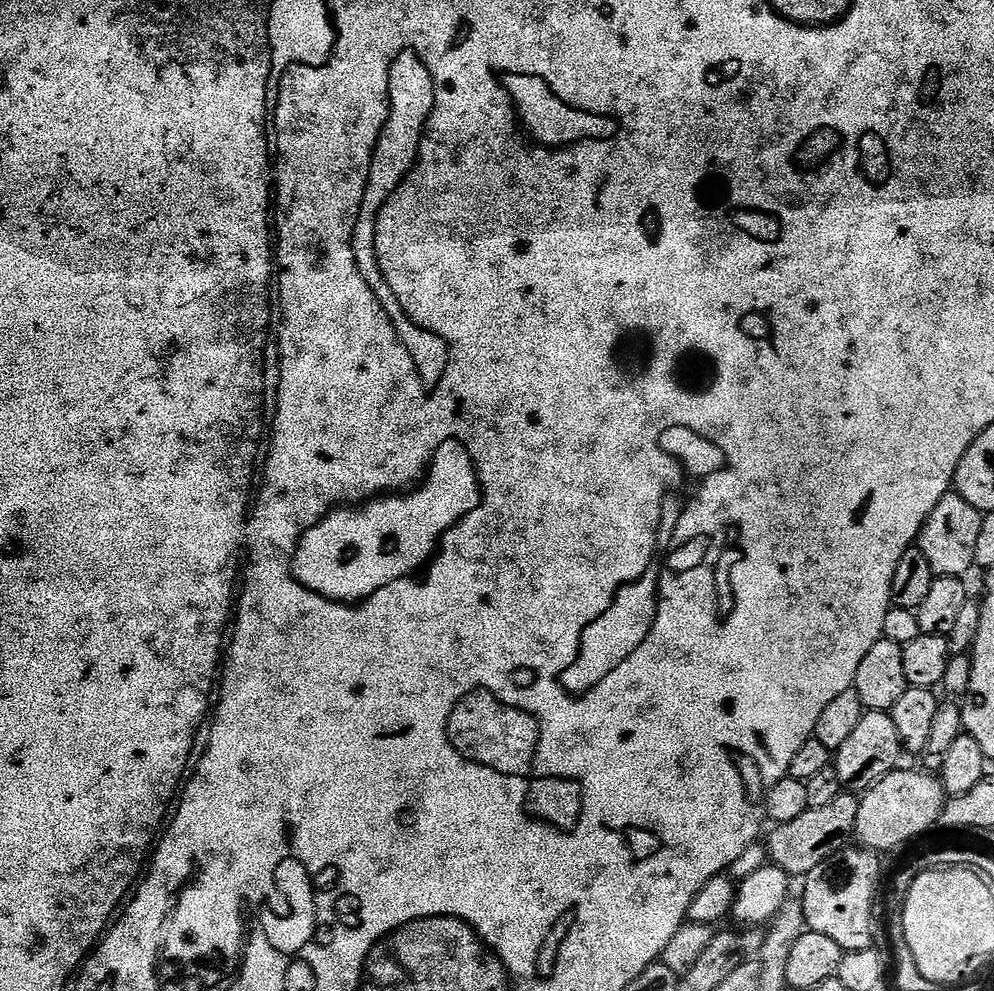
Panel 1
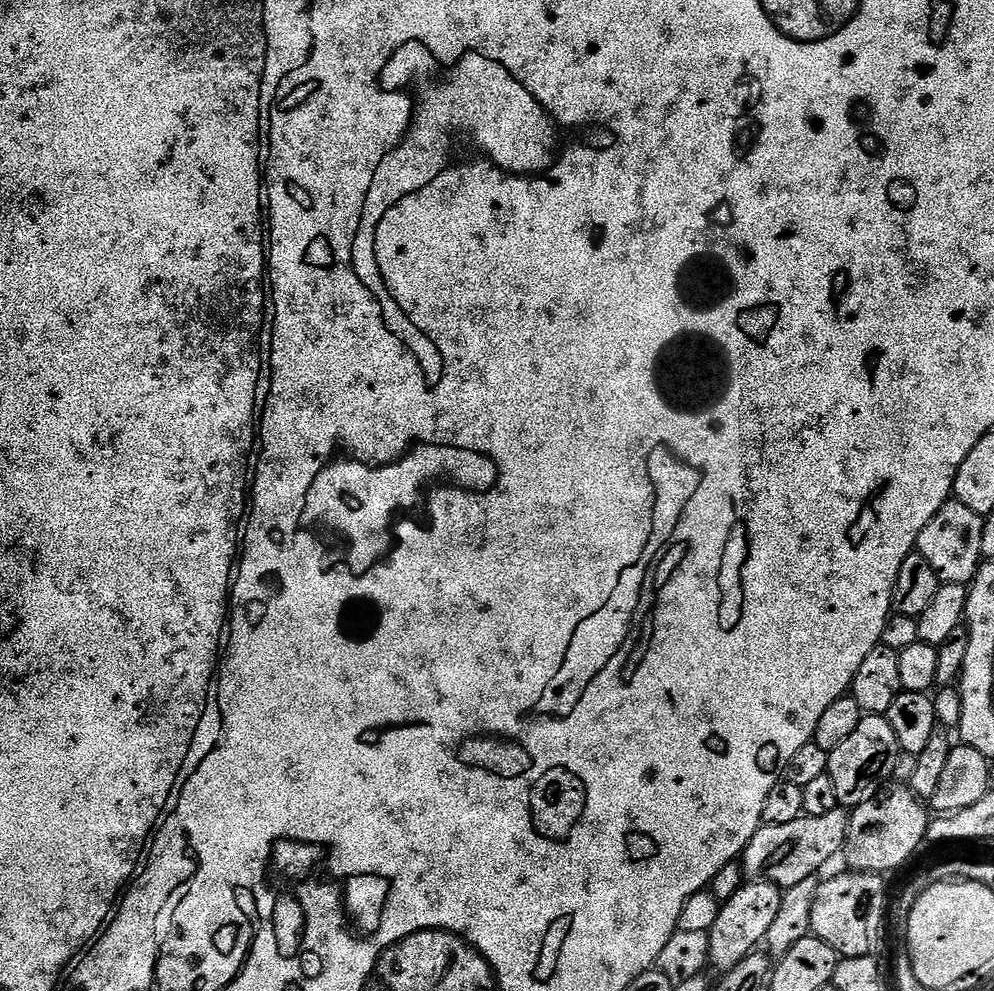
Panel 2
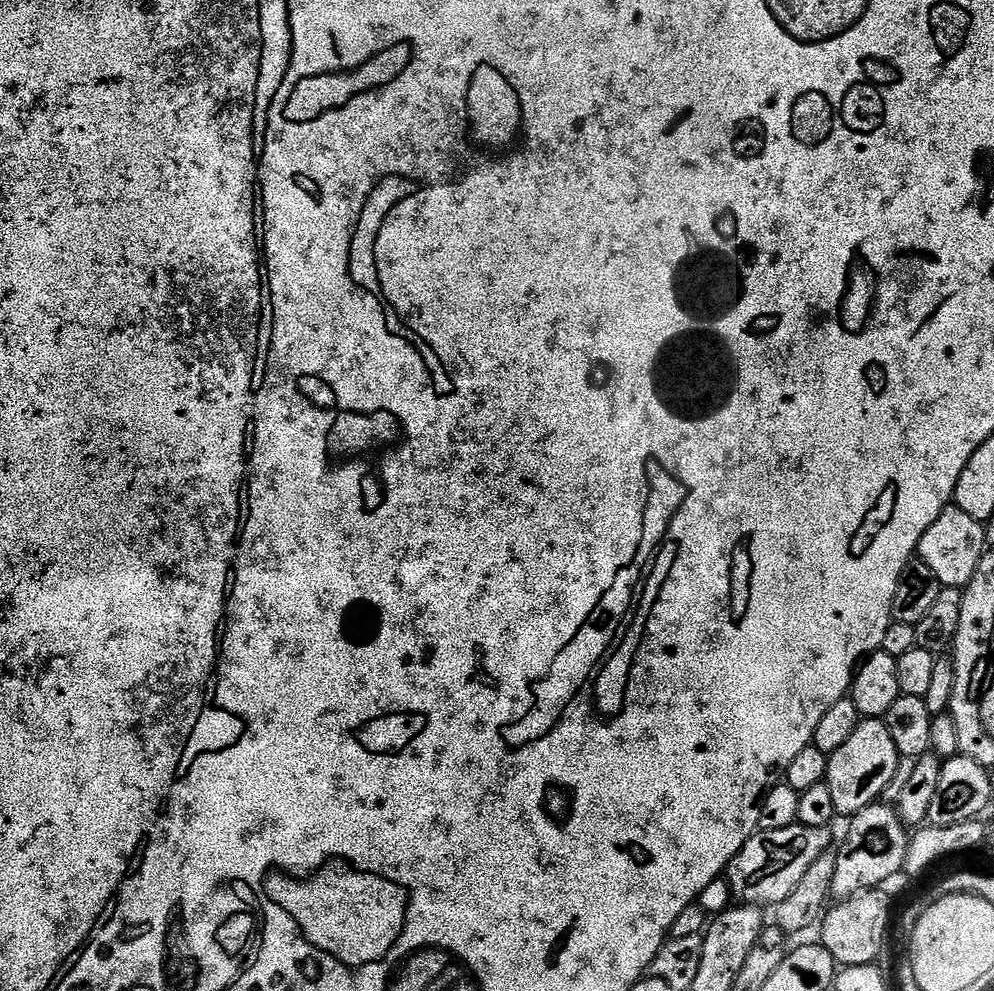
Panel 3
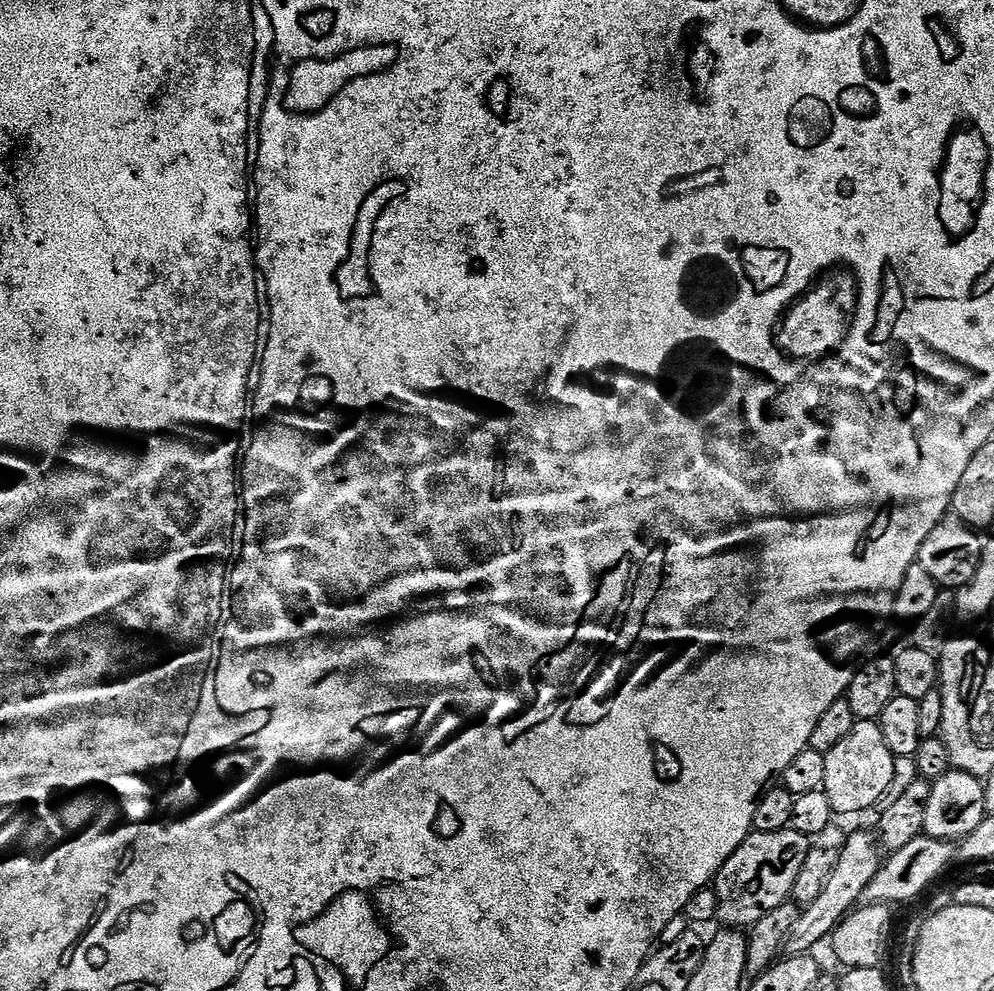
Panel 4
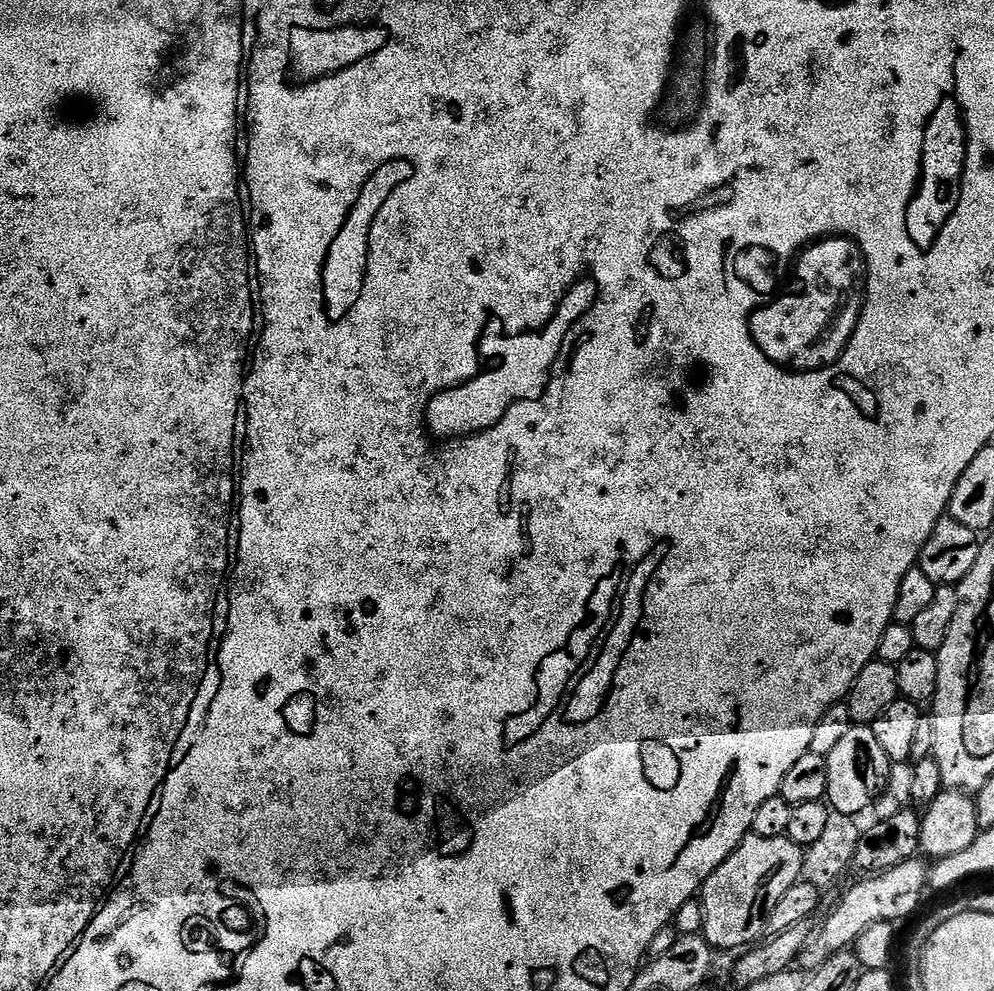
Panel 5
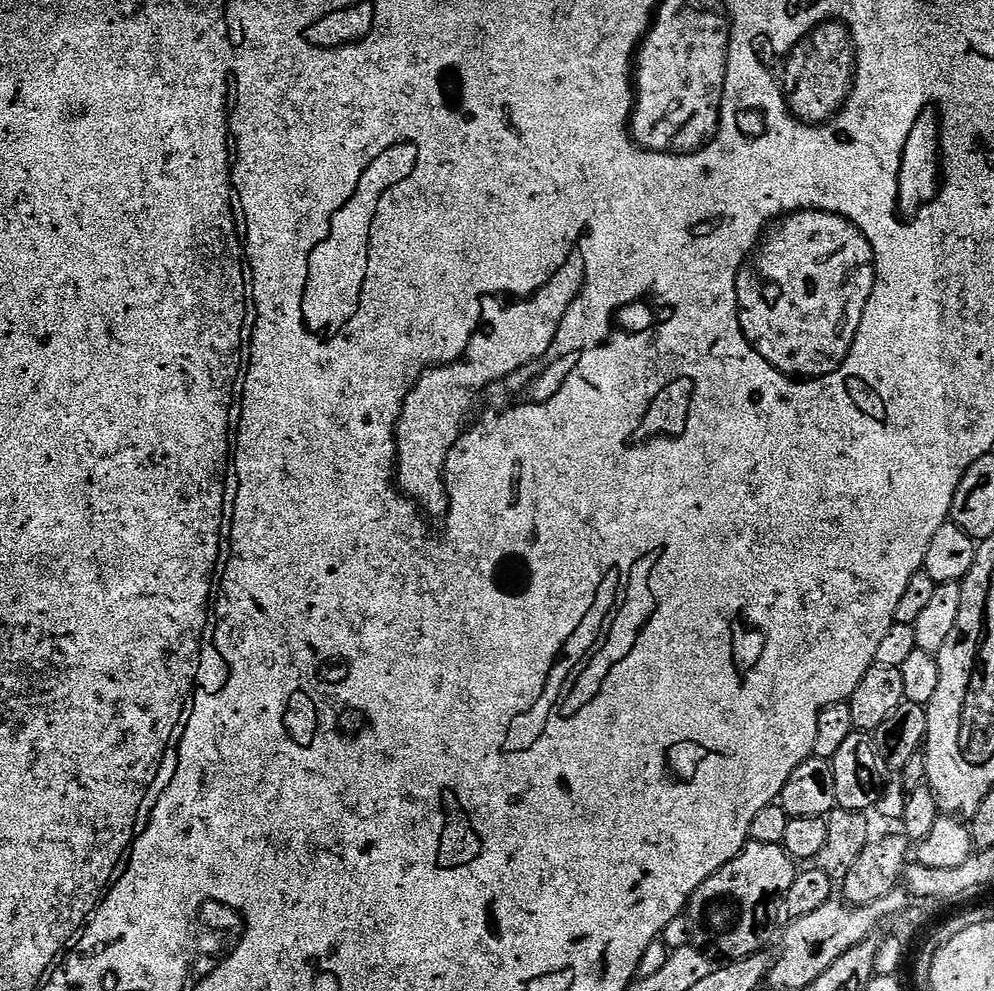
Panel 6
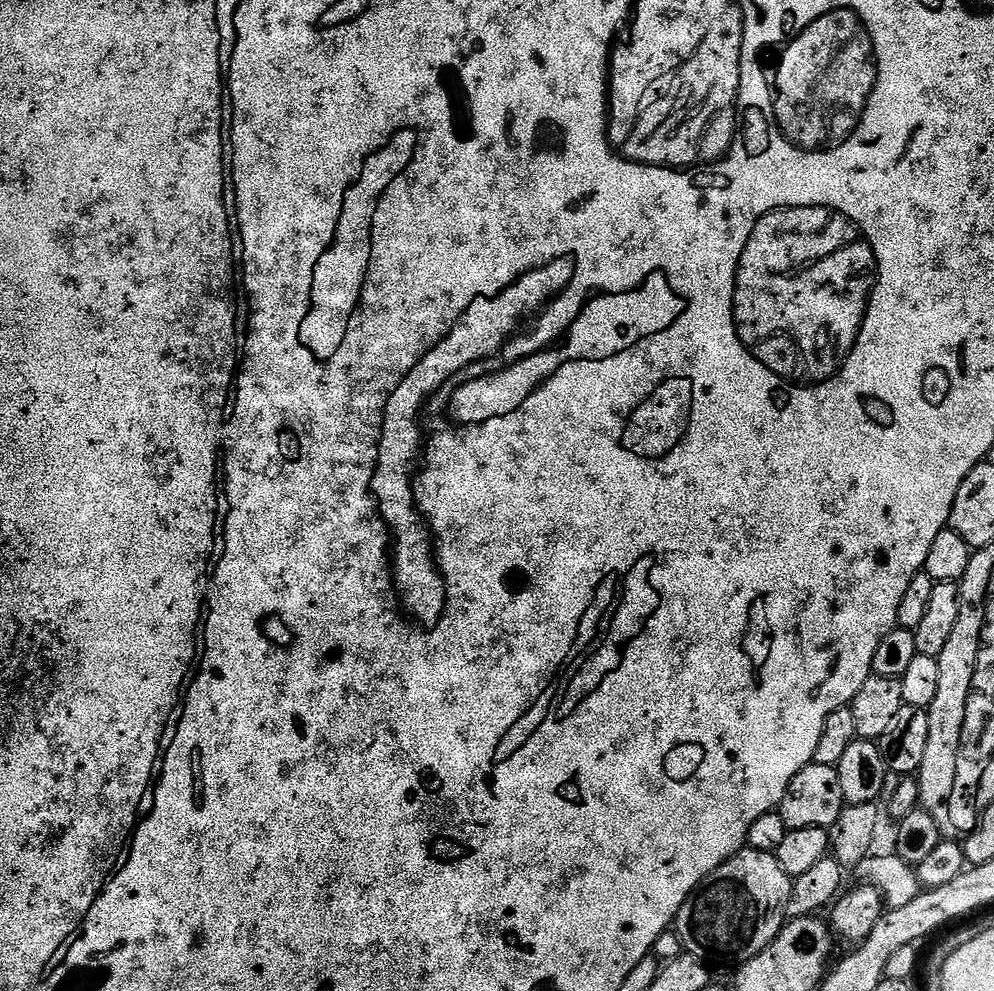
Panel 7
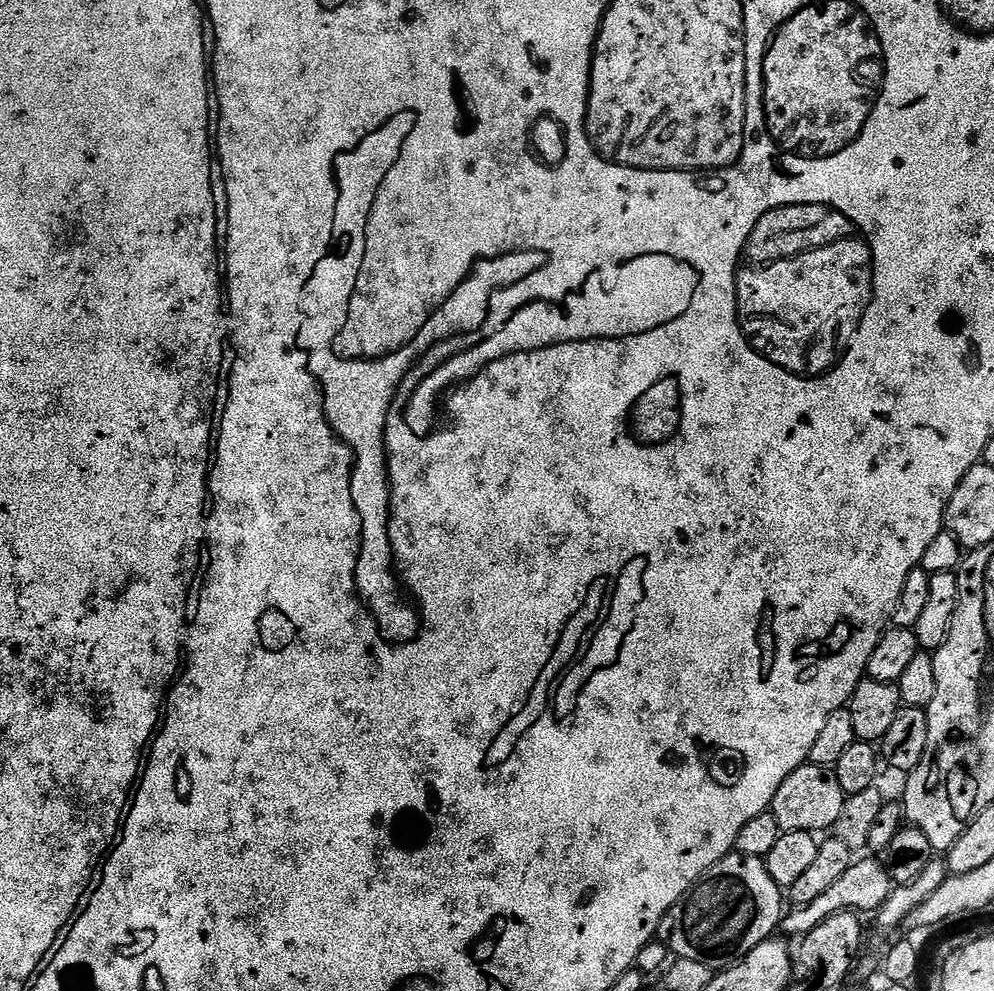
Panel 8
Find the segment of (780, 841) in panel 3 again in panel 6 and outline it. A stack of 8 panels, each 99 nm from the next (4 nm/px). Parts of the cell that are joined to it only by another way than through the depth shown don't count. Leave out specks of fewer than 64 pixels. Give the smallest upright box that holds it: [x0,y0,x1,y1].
[686,839,797,961]

